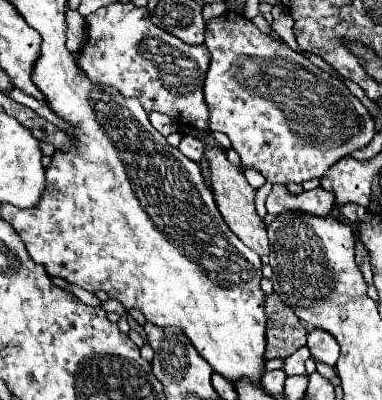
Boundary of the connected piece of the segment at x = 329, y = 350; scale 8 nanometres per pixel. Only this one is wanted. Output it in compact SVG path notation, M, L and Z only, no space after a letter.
M314 328L310 334L308 334L308 348L310 348L310 354L316 362L324 362L328 366L336 366L336 360L338 360L338 342L326 334L324 330L318 330Z

